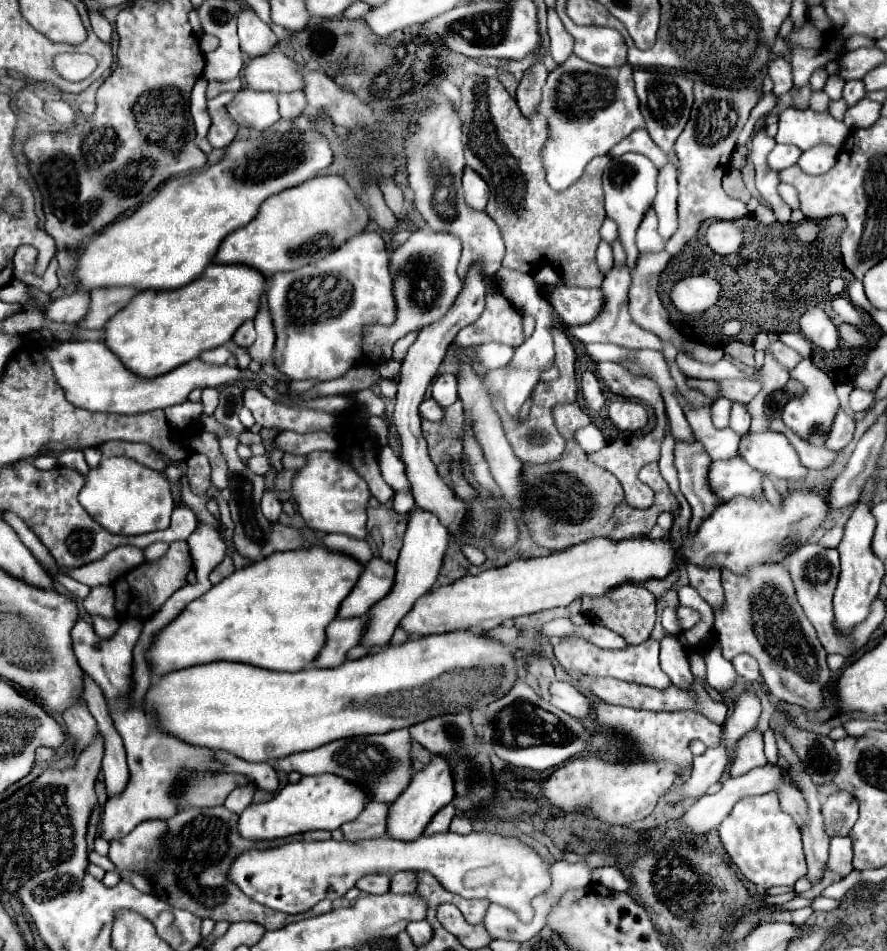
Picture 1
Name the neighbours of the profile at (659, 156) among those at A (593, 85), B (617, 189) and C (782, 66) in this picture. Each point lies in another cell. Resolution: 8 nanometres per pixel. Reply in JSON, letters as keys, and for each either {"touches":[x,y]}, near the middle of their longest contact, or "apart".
{"A":{"touches":[624,138]},"B":{"touches":[641,154]},"C":"apart"}

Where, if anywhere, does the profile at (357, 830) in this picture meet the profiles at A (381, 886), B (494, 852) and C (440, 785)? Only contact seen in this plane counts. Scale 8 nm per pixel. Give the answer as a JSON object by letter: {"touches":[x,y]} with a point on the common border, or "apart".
{"A":"apart","B":{"touches":[364,839]},"C":{"touches":[386,820]}}

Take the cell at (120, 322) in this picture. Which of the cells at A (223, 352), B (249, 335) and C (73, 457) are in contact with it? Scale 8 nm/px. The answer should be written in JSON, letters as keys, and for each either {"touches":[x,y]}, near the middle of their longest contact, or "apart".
{"A":{"touches":[212,348]},"B":{"touches":[238,328]},"C":"apart"}

